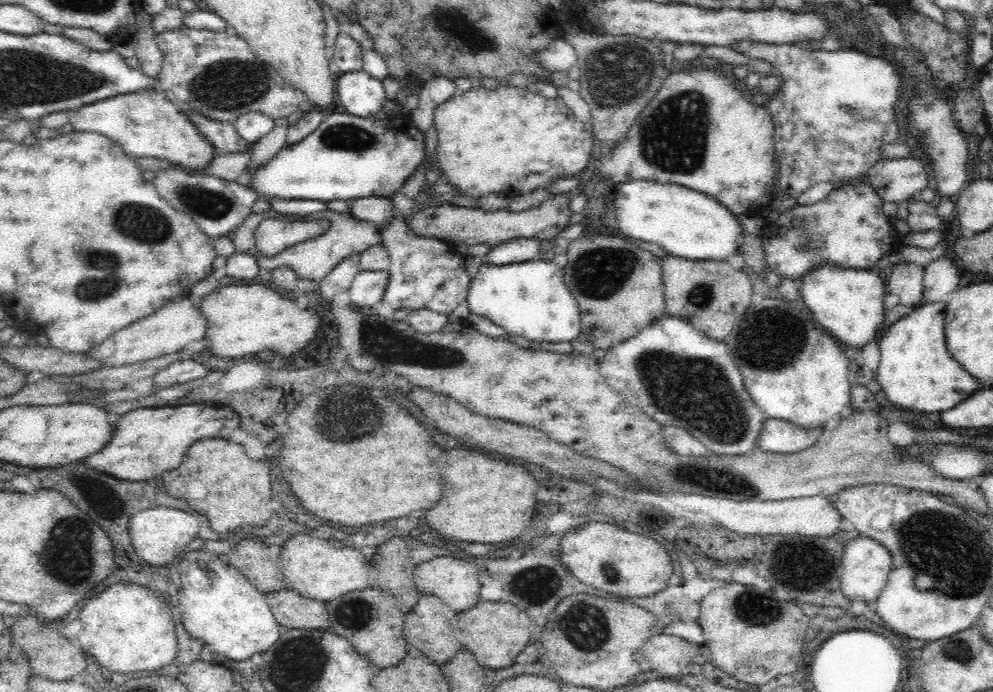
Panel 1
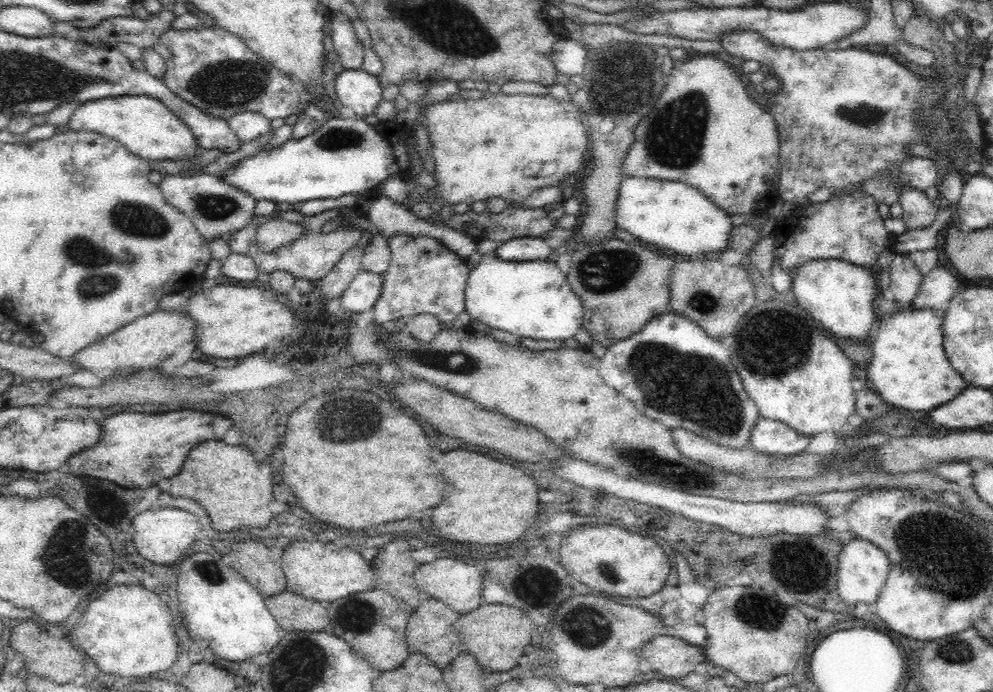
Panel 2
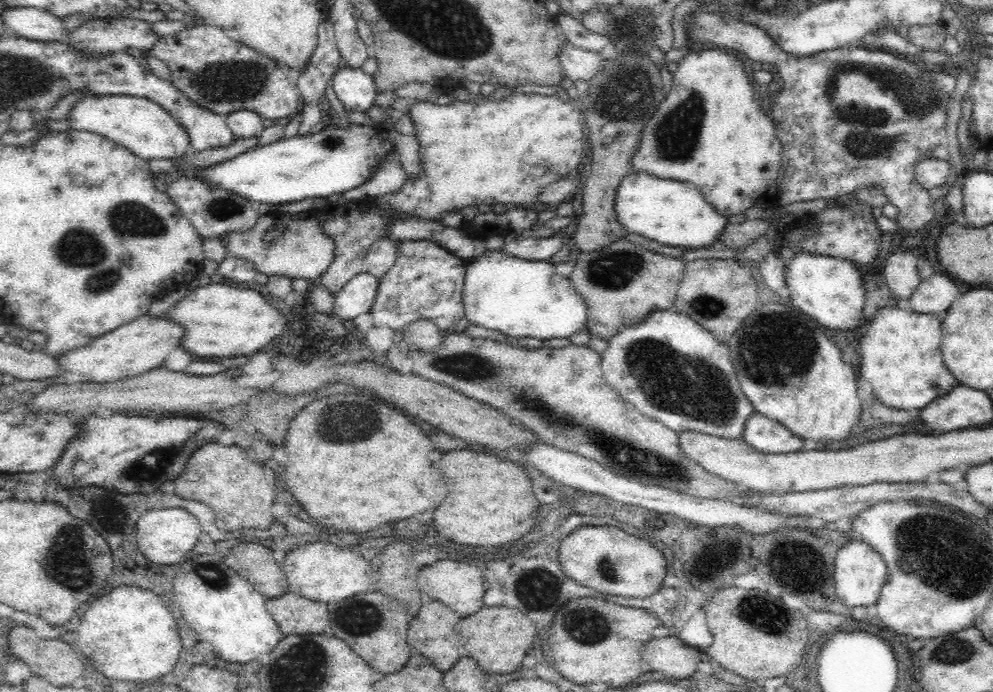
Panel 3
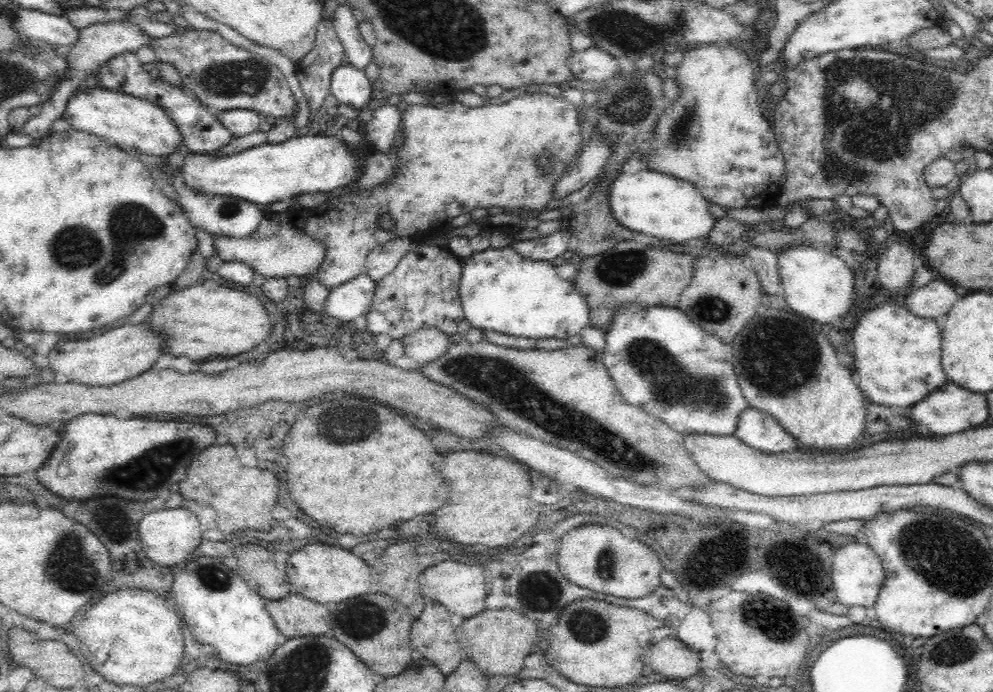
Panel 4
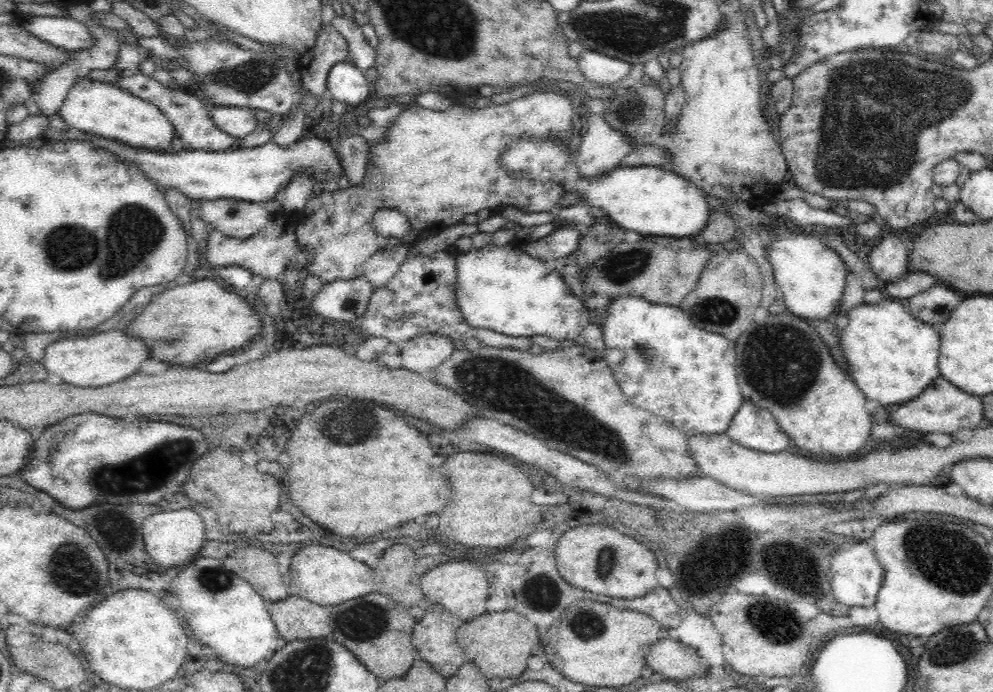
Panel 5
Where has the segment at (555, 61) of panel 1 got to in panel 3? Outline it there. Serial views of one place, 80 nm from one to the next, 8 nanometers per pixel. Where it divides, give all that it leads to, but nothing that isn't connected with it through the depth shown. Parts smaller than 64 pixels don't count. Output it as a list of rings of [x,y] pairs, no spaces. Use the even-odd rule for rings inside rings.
[[[568,42],[563,44],[559,59],[567,78],[590,82],[601,71],[601,62],[606,55],[607,52],[579,49]]]

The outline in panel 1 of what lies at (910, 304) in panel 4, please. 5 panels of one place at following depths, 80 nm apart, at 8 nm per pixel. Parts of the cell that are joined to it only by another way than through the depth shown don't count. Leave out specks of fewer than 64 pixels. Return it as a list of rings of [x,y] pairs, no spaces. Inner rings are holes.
[[[946,256],[932,262],[923,274],[924,290],[921,304],[936,304],[947,301],[956,292],[960,284],[958,266]]]

